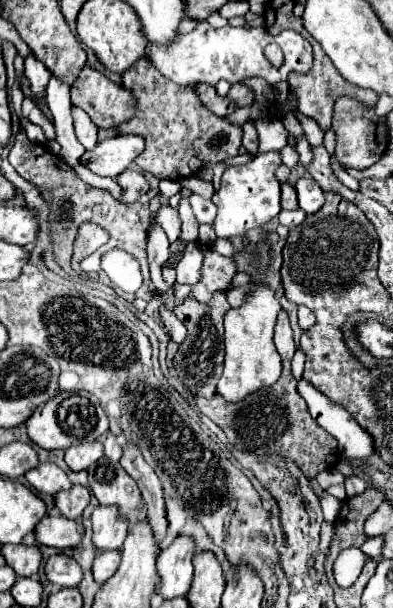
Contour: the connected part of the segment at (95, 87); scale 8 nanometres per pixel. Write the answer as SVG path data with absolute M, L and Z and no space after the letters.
M90 66L82 68L82 74L72 84L70 94L72 94L72 104L80 106L98 128L116 128L120 122L126 122L128 118L132 118L132 110L136 108L136 98L132 98L132 94L128 94L128 90L124 90L122 84L112 82L102 72Z

